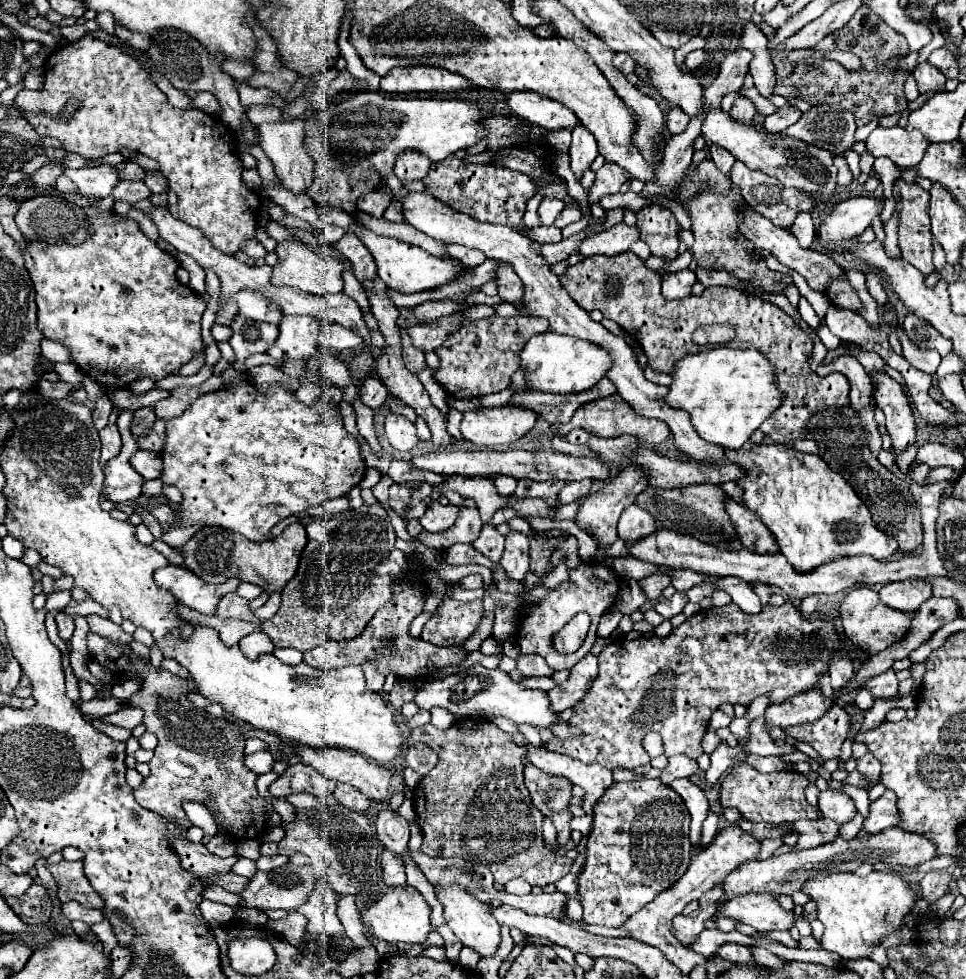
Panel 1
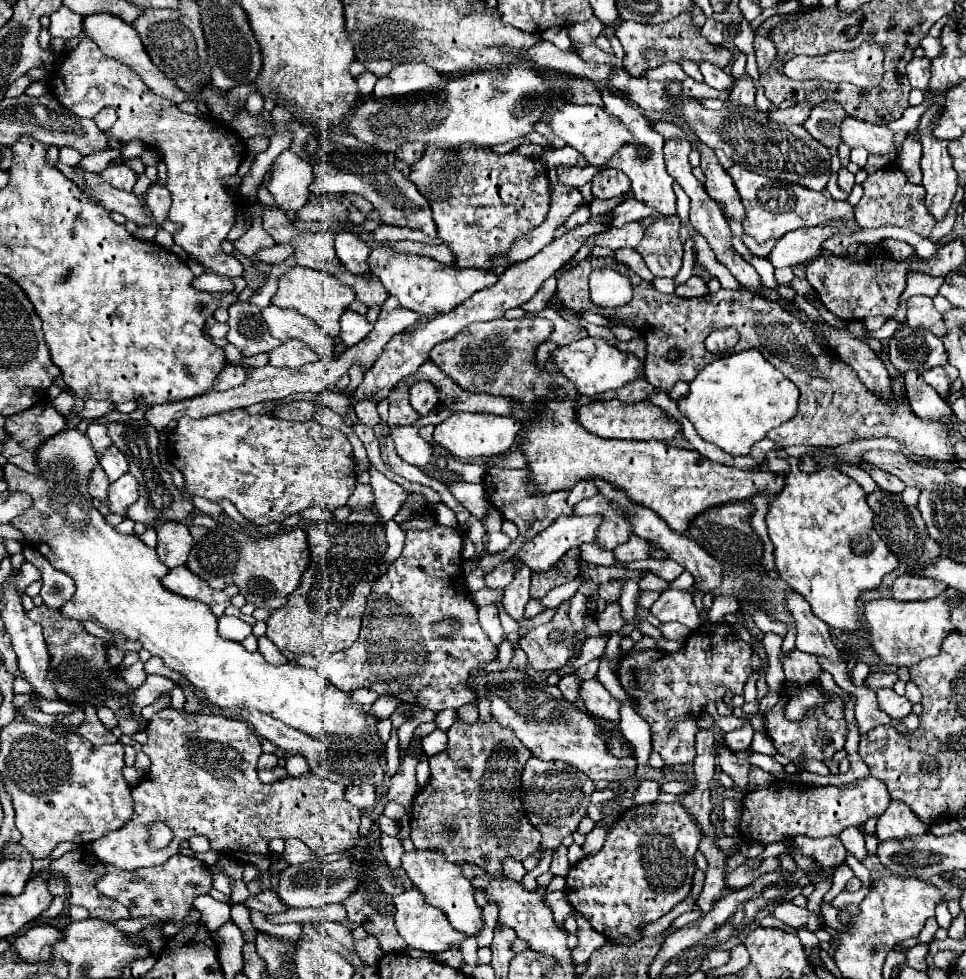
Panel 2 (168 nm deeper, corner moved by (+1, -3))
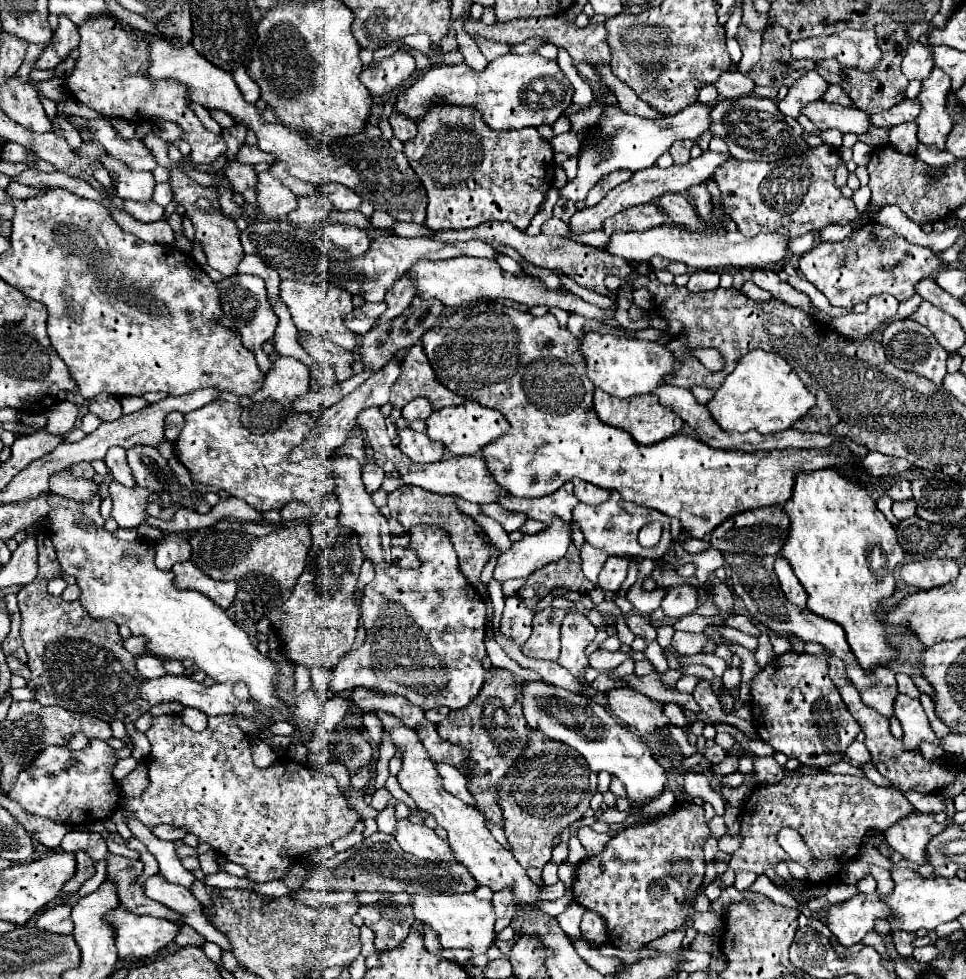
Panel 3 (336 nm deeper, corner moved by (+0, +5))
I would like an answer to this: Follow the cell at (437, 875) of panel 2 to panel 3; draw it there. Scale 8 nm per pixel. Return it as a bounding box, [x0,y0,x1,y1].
[394,819,454,861]

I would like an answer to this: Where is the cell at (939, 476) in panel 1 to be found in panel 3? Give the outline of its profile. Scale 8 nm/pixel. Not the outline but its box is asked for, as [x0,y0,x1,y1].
[892,501,916,521]

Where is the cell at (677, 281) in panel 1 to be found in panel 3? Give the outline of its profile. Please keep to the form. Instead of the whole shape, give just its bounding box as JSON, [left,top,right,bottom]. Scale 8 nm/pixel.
[686,271,720,291]

